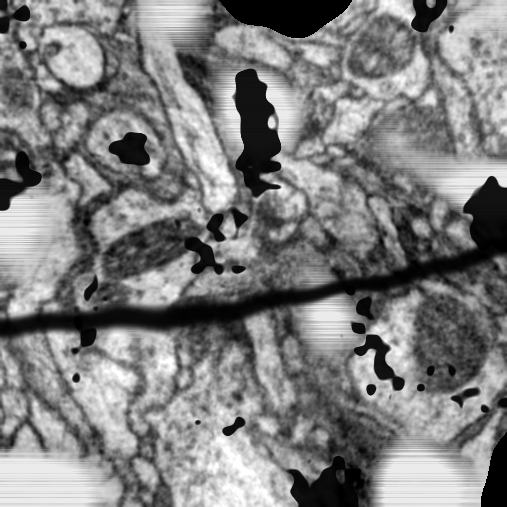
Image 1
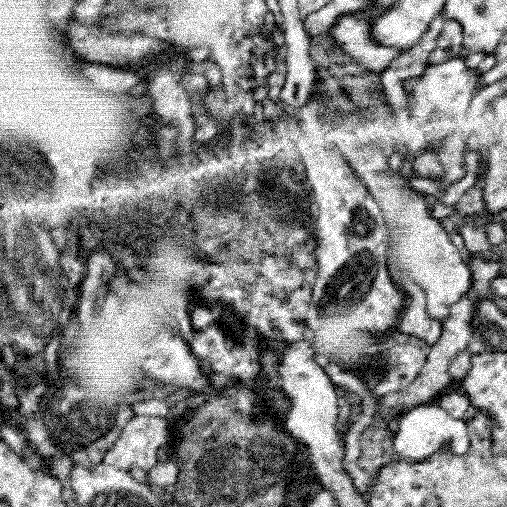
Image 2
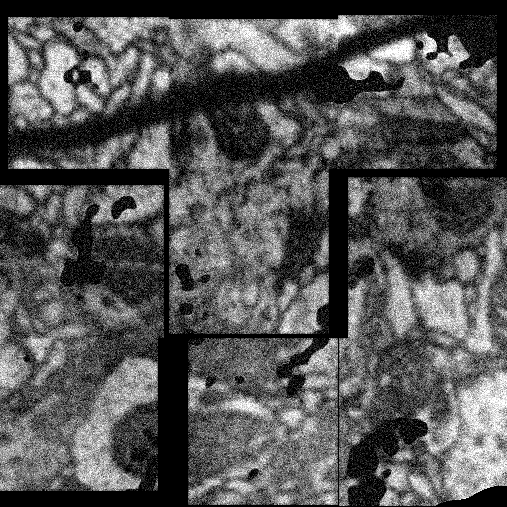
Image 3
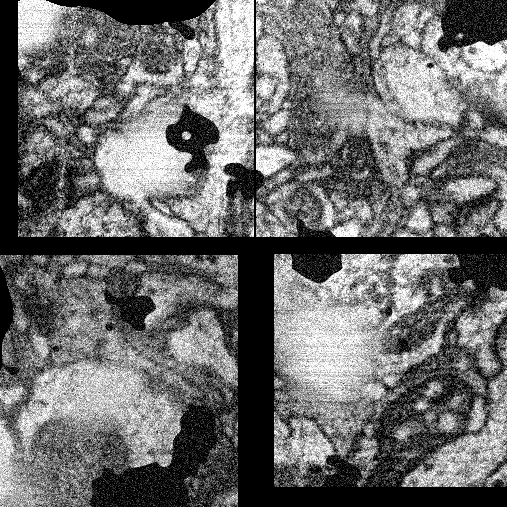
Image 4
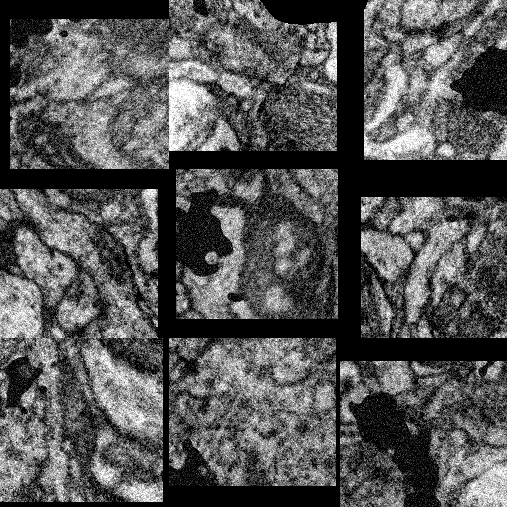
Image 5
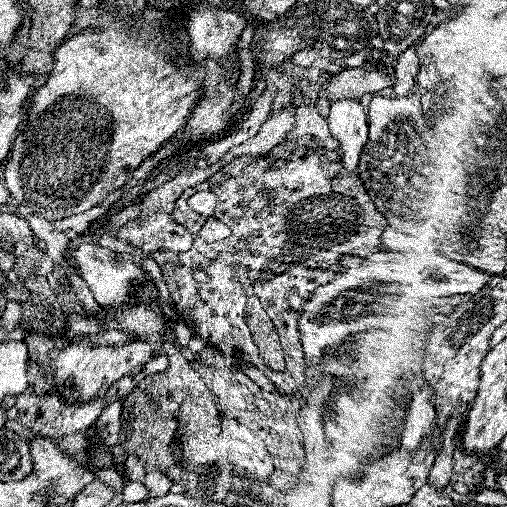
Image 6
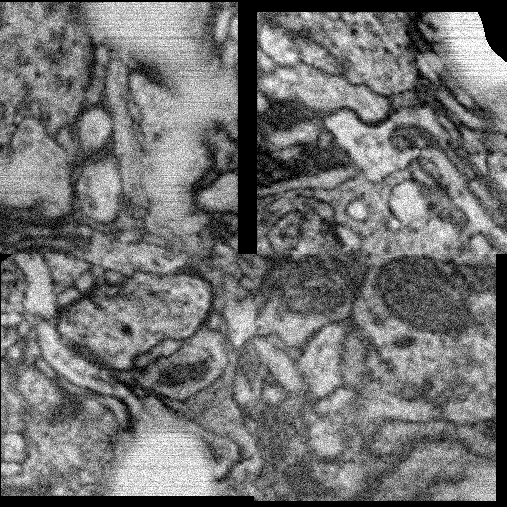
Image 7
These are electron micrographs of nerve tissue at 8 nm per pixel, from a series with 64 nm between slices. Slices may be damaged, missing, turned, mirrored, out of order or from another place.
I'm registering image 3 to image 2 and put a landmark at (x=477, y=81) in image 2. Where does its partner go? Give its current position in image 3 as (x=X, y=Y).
(x=60, y=55)

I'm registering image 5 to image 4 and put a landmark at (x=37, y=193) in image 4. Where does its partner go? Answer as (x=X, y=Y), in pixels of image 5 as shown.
(x=26, y=481)

